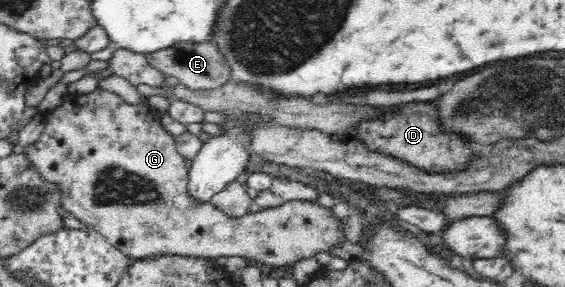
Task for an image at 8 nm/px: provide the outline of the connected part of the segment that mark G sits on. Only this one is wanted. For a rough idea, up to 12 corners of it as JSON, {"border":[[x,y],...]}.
{"border":[[65,96],[23,148],[59,206],[136,259],[292,265],[329,208],[232,217],[190,190],[147,97]]}

